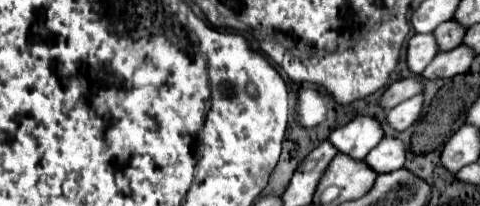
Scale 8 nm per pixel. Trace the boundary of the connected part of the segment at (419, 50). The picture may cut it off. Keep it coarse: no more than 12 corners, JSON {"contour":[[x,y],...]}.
{"contour":[[434,35],[408,41],[406,65],[418,75],[434,59]]}

